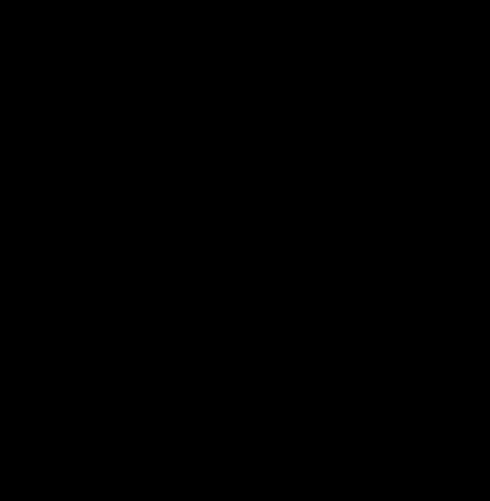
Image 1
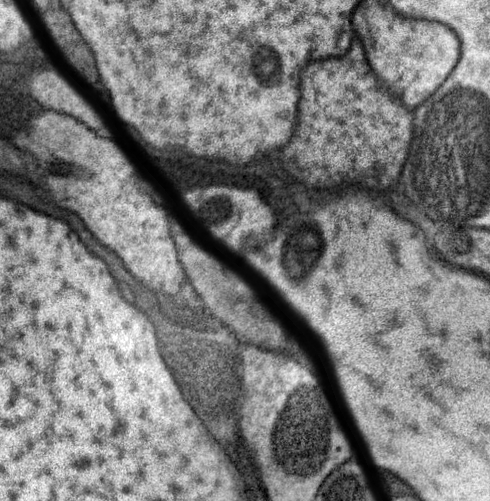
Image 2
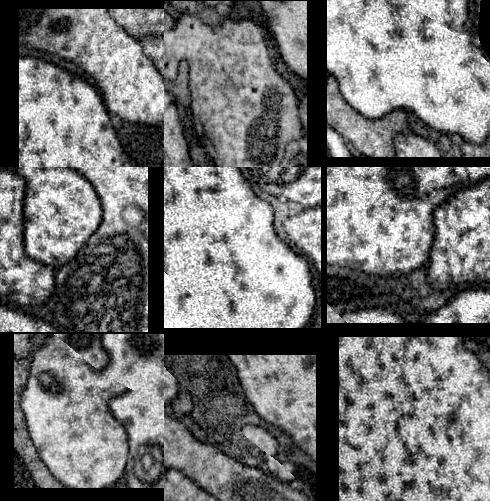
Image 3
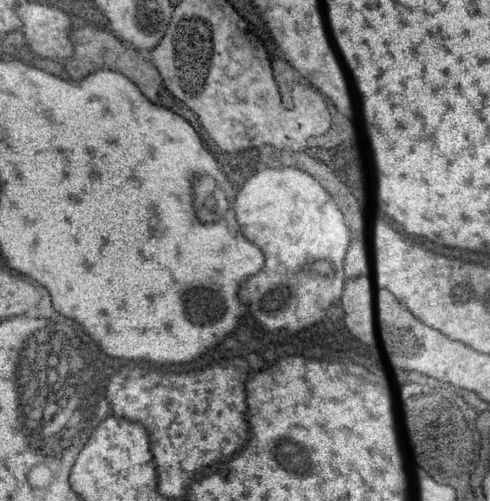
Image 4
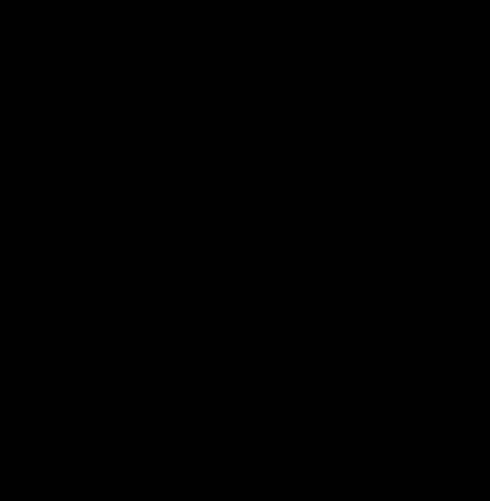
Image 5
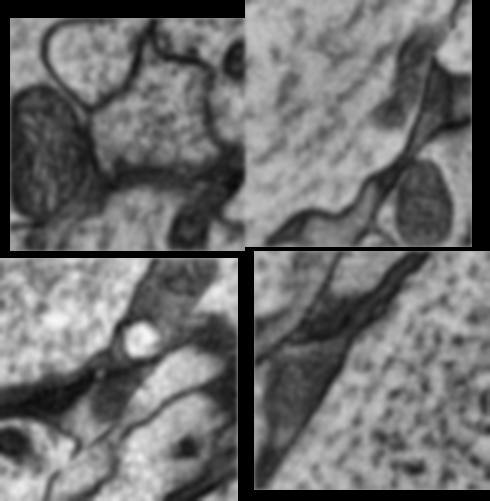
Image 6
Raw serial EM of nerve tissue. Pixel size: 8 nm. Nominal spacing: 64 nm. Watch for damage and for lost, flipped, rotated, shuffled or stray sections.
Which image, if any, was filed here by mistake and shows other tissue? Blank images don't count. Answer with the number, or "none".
none

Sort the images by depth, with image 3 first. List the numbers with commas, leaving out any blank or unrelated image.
3, 4, 6, 2

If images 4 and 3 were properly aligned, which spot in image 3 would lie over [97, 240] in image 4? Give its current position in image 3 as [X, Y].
[218, 268]

